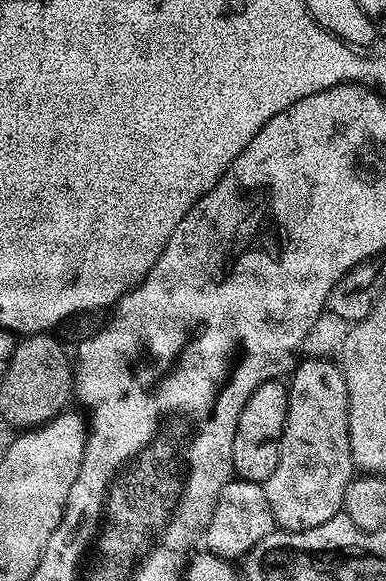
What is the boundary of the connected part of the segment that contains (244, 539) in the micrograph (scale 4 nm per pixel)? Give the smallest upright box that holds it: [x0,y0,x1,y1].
[204,477,276,561]

